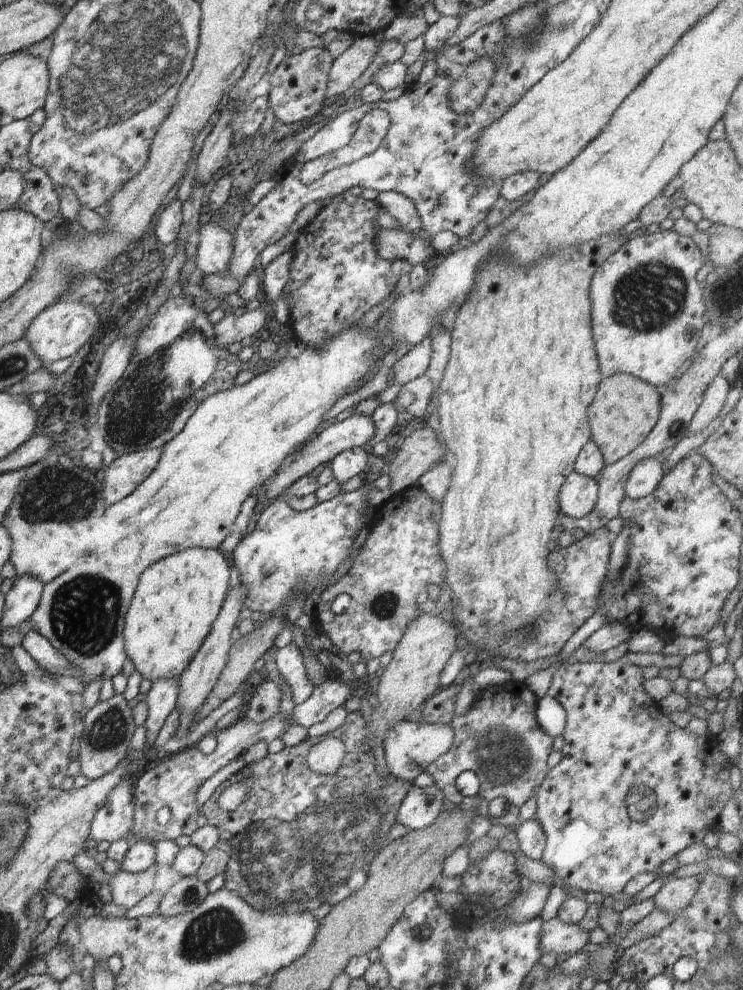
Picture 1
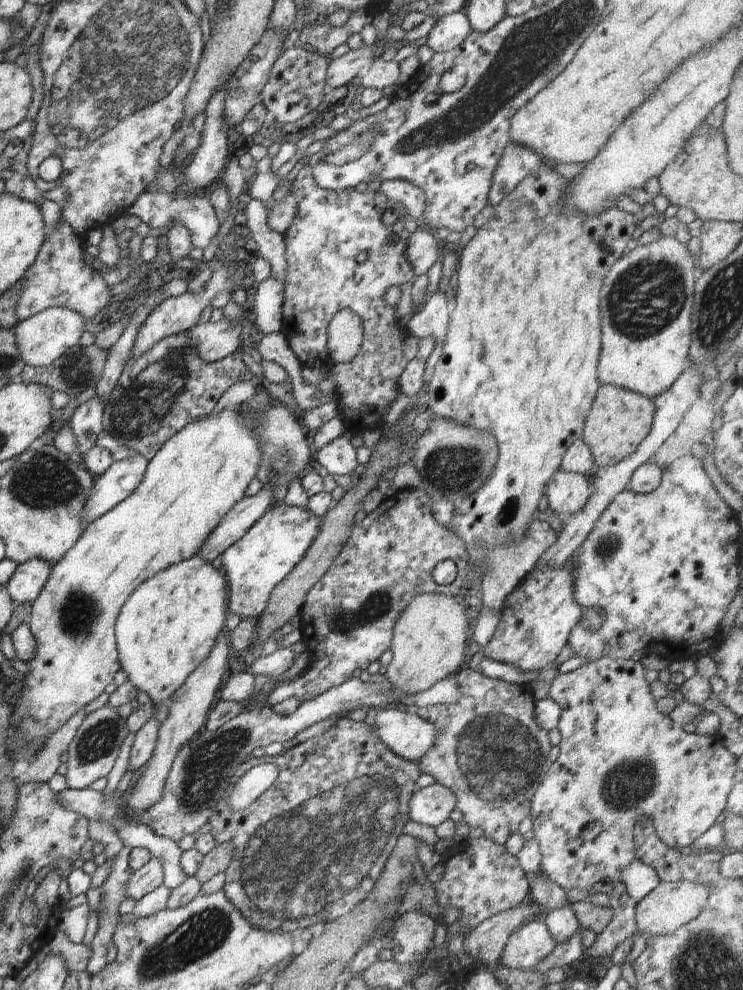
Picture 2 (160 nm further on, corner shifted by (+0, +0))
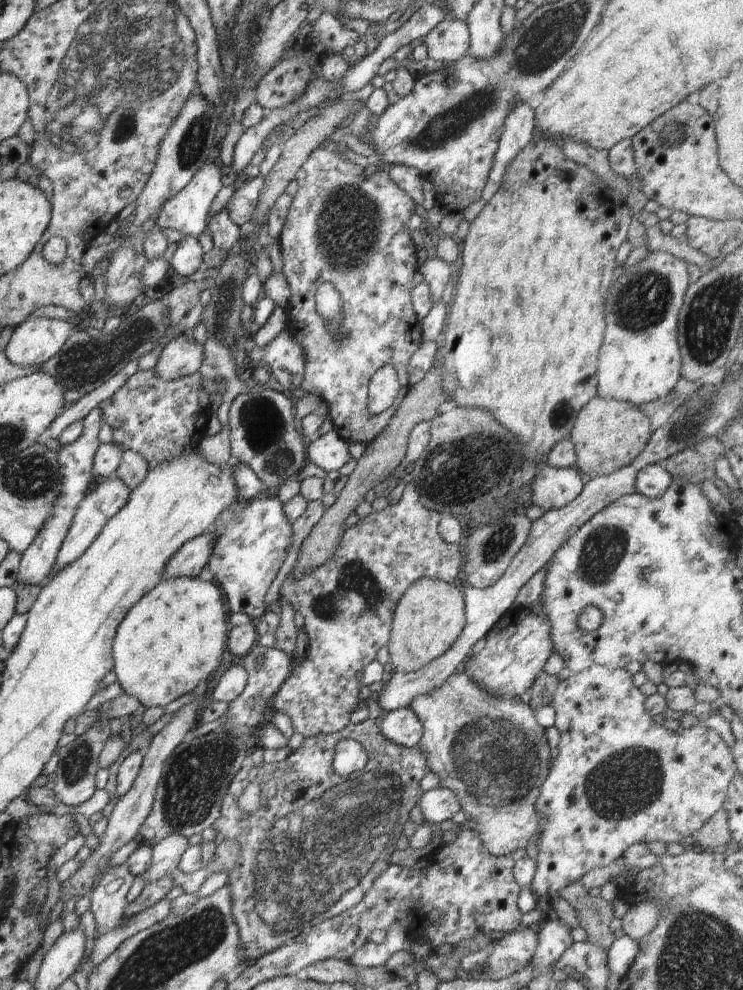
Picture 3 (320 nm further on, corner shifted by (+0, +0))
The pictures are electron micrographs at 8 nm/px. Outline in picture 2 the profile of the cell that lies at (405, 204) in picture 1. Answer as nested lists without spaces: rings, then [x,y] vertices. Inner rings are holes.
[[[386,179],[383,180],[379,190],[386,195],[386,198],[403,204],[408,219],[420,222],[425,214],[426,197],[419,186],[404,179]]]

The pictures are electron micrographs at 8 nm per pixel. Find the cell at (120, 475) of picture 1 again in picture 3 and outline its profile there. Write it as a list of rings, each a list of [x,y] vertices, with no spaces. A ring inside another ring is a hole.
[[[116,475],[109,477],[106,482],[96,486],[94,490],[87,492],[86,496],[82,498],[82,502],[80,502],[74,518],[72,518],[72,524],[70,524],[70,528],[68,528],[68,534],[66,534],[64,543],[58,552],[56,564],[54,564],[50,576],[42,582],[42,587],[46,586],[64,566],[72,564],[74,560],[78,559],[78,556],[82,556],[82,554],[88,550],[88,546],[92,546],[92,542],[96,540],[96,536],[100,534],[100,530],[104,528],[104,524],[106,524],[114,514],[118,514],[126,505],[130,494],[130,488],[120,478],[116,477]]]

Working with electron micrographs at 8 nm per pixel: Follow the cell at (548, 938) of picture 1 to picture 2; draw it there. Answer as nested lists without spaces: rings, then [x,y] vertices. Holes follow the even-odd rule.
[[[541,918],[530,920],[509,934],[501,952],[501,964],[514,970],[531,969],[548,956],[557,944]]]

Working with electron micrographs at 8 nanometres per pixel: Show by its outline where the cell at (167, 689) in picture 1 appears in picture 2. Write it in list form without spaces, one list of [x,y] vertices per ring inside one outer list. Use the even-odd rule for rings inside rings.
[[[157,706],[154,707],[154,710],[153,717],[135,734],[127,770],[134,772],[138,768],[142,768],[151,759],[156,746],[160,724],[156,717]]]

